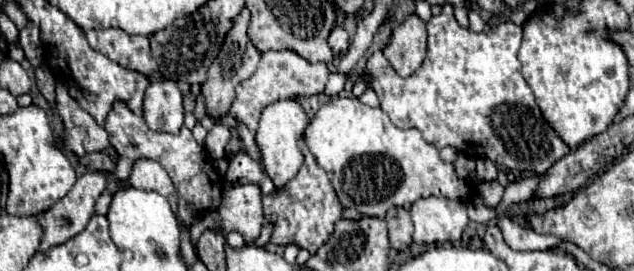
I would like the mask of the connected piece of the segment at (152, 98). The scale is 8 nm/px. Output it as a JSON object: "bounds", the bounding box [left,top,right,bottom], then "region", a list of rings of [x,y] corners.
{"bounds":[145,81,183,133],"region":[[[155,81],[145,91],[145,121],[153,131],[177,133],[183,127],[183,93],[173,81]]]}

